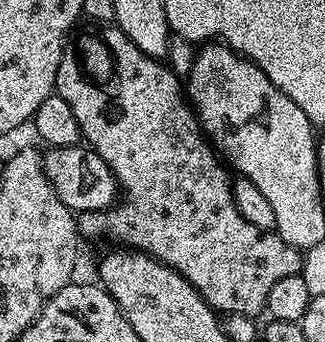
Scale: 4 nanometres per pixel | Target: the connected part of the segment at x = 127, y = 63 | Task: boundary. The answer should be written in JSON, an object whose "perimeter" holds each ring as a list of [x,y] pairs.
{"perimeter":[[[102,24],[90,29],[94,30],[86,30],[83,34],[75,33],[67,41],[64,52],[60,56],[60,68],[56,72],[56,93],[64,100],[68,100],[68,108],[72,108],[72,112],[76,115],[76,124],[80,124],[80,132],[85,145],[96,151],[104,160],[104,164],[108,164],[108,168],[113,172],[115,180],[118,181],[121,198],[109,210],[88,210],[79,213],[76,218],[79,235],[83,239],[111,238],[114,241],[111,243],[141,250],[142,253],[149,254],[168,268],[180,272],[180,276],[184,276],[184,280],[188,280],[188,284],[192,284],[192,288],[196,288],[196,292],[200,292],[200,296],[207,304],[213,306],[215,311],[223,315],[243,314],[257,319],[258,313],[261,315],[265,311],[268,292],[272,292],[272,287],[278,281],[284,280],[284,276],[292,276],[301,271],[304,261],[303,251],[285,242],[274,230],[256,228],[256,224],[248,224],[248,220],[240,216],[236,208],[236,200],[232,196],[231,175],[226,175],[227,167],[220,161],[213,145],[208,141],[202,127],[198,125],[197,117],[184,93],[184,86],[179,75],[175,74],[165,61],[150,58],[144,52],[140,52],[140,48],[136,48],[136,44],[132,44],[132,40],[128,40],[128,36],[124,36],[124,32],[117,26]]]}

